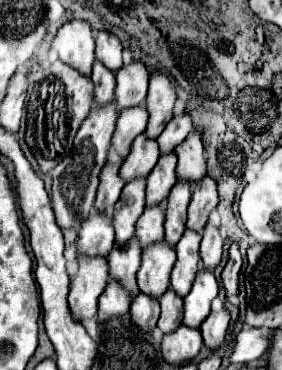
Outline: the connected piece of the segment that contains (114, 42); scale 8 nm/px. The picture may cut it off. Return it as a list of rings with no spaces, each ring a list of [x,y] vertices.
[[[108,31],[96,33],[96,59],[102,61],[108,69],[116,71],[122,65],[122,45],[116,35]]]

